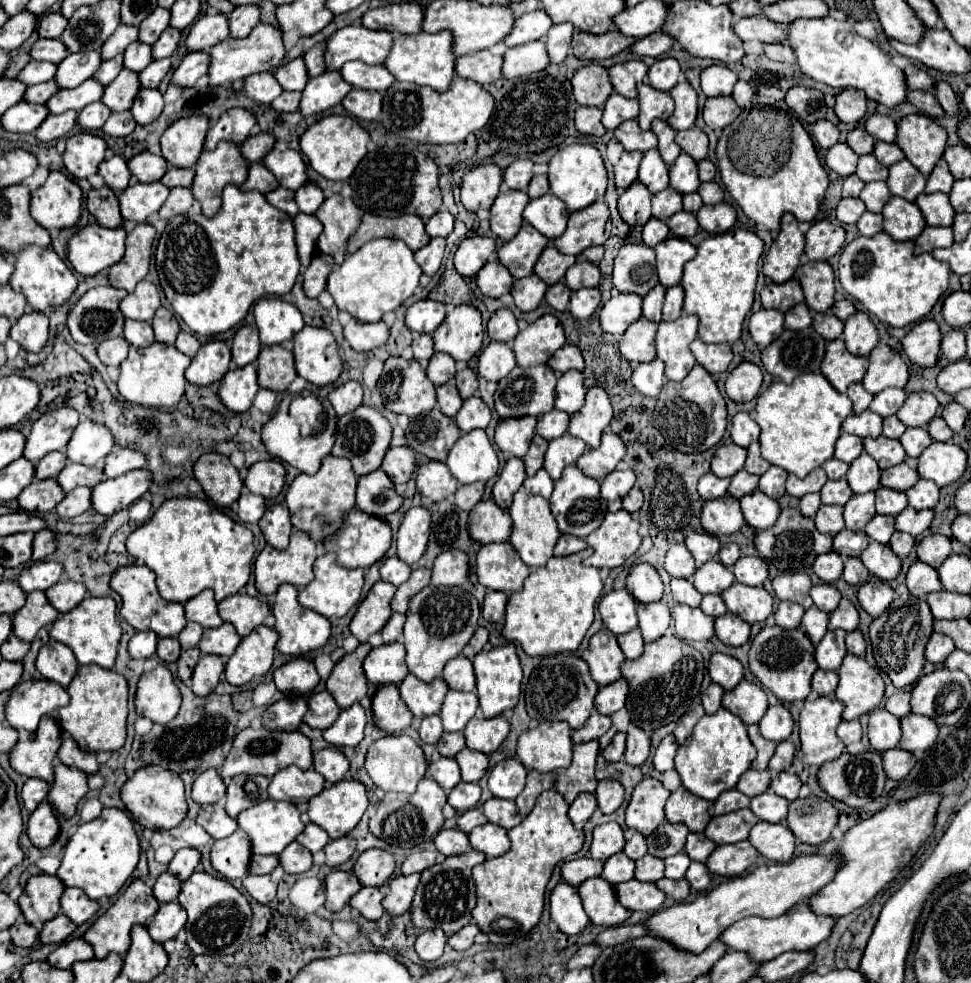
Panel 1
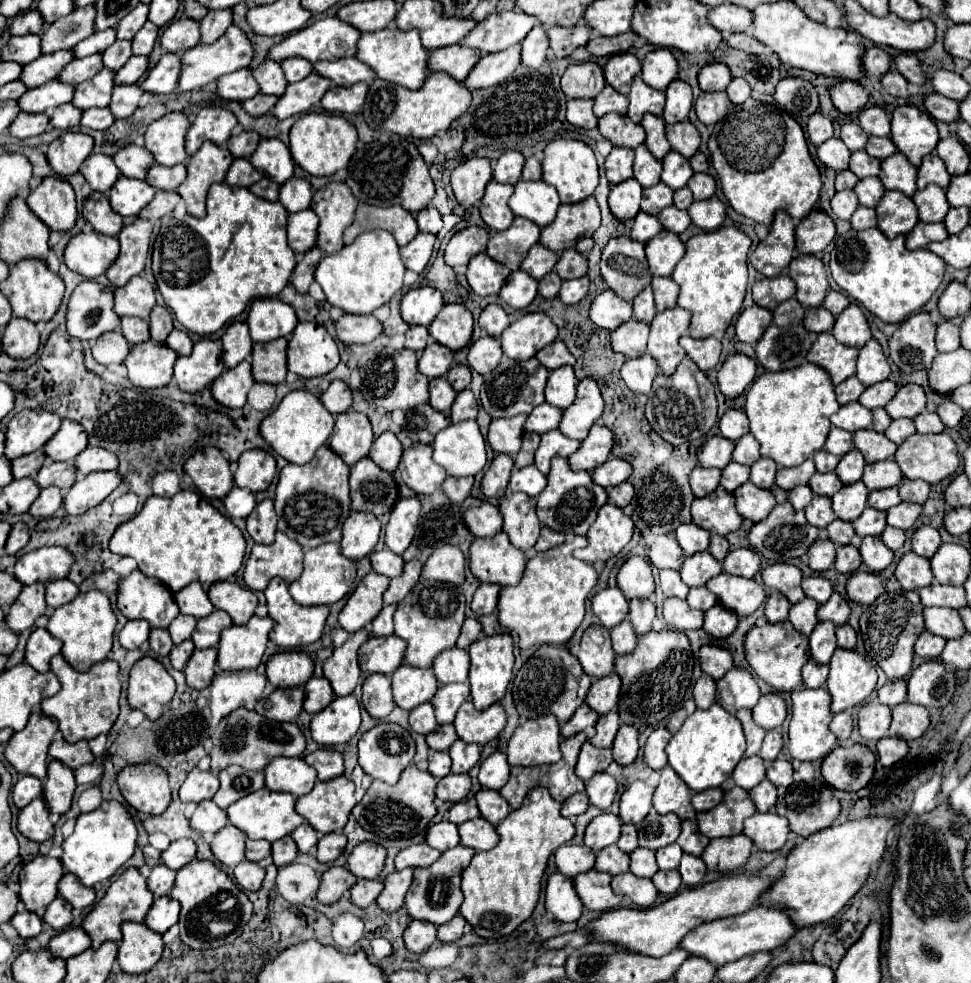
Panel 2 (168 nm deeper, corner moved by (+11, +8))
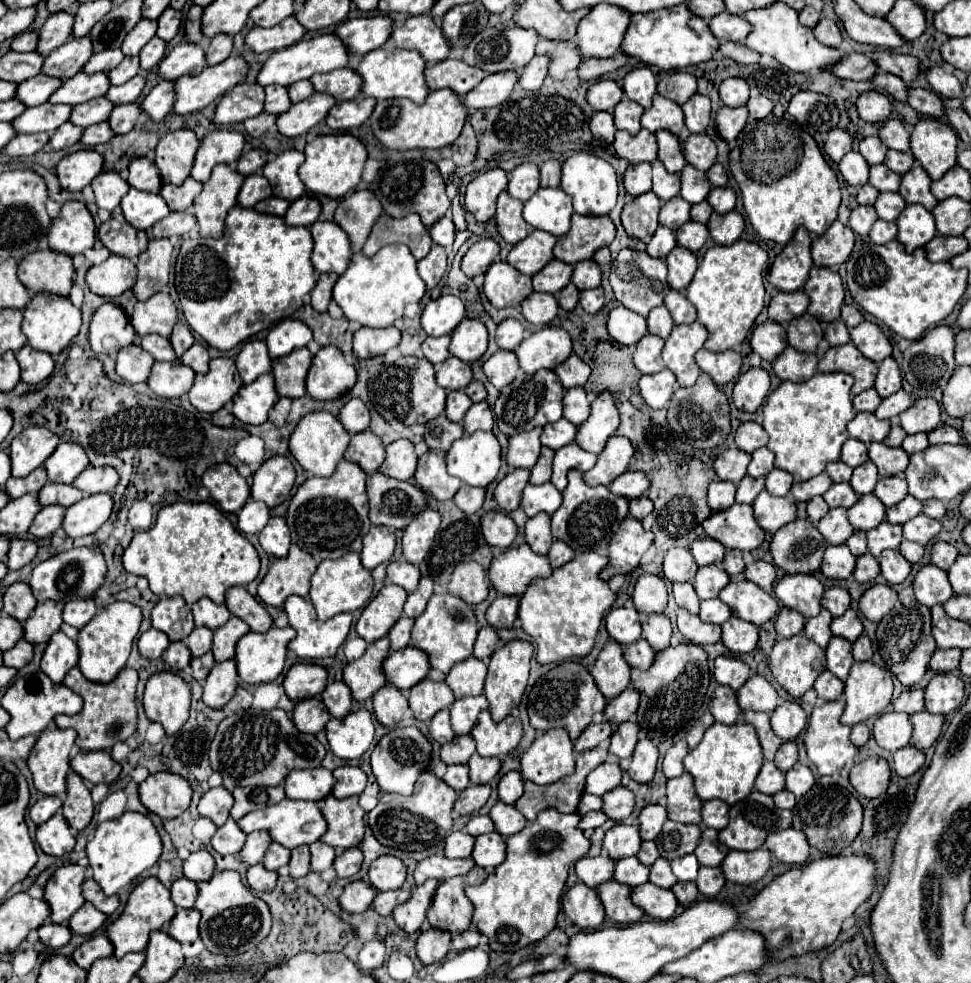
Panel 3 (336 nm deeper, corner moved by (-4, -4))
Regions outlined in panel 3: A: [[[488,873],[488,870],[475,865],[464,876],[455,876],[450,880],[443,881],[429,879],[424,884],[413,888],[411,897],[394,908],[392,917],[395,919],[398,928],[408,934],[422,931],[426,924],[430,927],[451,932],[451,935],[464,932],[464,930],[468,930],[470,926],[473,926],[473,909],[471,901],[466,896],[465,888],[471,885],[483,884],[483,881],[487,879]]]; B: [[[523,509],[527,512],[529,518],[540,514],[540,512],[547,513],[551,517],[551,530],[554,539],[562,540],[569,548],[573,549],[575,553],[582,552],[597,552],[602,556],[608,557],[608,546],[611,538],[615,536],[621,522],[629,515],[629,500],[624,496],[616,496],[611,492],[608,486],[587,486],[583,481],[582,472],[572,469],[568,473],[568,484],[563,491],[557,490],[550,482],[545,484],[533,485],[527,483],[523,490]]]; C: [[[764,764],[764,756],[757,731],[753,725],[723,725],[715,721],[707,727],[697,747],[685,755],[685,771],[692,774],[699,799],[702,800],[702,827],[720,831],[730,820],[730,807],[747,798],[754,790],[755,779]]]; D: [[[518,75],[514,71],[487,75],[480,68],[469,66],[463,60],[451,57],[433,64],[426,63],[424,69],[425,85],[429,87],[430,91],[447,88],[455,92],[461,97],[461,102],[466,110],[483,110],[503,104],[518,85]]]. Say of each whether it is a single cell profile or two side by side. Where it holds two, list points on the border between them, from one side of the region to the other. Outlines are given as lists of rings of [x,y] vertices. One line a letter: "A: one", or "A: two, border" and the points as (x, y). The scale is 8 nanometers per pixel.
A: two, border (440, 881), (436, 885), (426, 910), (425, 920), (427, 923)
B: two, border (562, 491), (561, 502), (550, 515)
C: two, border (702, 802), (710, 799), (720, 799), (730, 806)
D: two, border (488, 75), (485, 75), (461, 98)

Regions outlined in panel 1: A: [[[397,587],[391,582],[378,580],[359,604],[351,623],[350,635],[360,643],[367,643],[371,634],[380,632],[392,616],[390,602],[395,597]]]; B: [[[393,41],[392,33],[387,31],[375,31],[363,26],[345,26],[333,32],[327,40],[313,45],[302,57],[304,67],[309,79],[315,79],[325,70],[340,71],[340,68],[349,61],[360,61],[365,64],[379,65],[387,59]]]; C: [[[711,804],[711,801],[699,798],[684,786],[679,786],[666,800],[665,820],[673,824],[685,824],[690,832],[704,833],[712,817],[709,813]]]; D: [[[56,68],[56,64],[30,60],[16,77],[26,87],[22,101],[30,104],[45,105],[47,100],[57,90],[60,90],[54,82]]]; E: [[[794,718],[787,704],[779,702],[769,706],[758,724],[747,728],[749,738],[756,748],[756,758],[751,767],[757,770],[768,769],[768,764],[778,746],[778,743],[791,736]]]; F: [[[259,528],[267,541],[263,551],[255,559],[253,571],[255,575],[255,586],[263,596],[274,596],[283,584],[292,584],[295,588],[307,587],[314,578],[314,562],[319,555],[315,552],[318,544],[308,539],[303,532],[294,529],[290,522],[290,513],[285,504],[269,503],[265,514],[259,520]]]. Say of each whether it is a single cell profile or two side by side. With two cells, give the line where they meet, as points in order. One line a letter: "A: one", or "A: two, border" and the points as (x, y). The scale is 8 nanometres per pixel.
A: one
B: two, border (324, 41), (323, 62), (326, 68)
C: one
D: two, border (53, 79), (39, 83), (26, 87)
E: two, border (758, 724), (759, 731), (765, 737), (777, 743)
F: two, border (294, 529), (290, 534), (289, 542), (285, 549), (277, 549), (267, 545)

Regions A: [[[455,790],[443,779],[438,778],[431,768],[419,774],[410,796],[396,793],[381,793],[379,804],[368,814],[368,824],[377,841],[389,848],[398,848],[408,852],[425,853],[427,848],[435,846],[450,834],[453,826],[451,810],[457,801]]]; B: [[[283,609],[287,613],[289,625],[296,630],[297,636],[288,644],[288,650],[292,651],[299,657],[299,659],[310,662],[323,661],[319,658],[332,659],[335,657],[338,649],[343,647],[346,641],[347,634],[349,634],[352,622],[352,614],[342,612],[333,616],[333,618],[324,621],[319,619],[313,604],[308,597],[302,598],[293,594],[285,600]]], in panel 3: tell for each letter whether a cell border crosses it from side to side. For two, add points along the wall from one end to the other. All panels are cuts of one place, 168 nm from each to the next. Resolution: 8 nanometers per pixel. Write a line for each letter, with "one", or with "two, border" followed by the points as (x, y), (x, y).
A: one
B: one

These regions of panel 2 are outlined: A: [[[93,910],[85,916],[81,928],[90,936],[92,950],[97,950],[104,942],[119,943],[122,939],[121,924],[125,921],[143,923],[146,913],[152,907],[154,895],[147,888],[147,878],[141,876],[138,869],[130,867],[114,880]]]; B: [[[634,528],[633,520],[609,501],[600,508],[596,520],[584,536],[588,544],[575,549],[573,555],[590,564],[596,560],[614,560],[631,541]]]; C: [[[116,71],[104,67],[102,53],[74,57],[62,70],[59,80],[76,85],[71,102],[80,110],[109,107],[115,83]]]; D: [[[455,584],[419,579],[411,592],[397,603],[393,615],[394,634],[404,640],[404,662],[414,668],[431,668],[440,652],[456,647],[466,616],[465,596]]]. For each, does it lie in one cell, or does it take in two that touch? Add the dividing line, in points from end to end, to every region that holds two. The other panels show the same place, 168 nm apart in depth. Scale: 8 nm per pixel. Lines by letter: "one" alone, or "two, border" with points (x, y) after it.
A: one
B: one
C: two, border (105, 67), (90, 77), (76, 85)
D: one

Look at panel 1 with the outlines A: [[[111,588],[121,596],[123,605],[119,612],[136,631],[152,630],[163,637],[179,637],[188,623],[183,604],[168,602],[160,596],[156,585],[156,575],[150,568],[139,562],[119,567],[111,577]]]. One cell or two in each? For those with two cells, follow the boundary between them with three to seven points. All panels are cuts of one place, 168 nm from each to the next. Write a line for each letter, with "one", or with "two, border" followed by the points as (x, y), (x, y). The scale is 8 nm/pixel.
A: one

